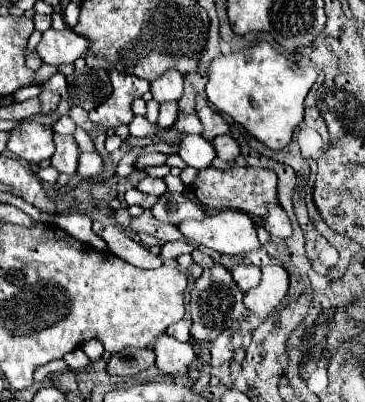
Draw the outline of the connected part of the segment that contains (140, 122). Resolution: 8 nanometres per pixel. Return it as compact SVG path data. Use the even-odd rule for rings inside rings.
M135 116L135 118L131 120L131 124L129 124L129 132L131 132L131 136L143 138L143 136L155 134L155 132L157 132L157 126L155 126L155 124L149 124L145 116Z

